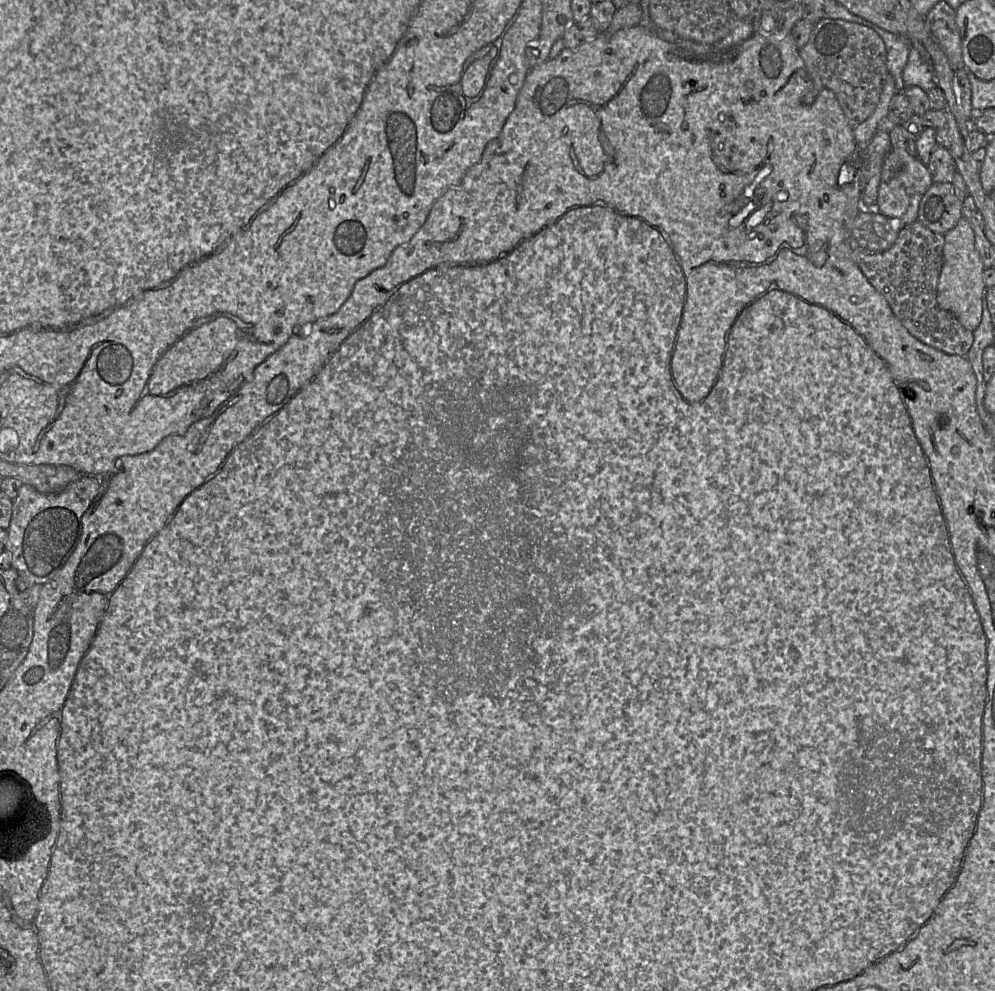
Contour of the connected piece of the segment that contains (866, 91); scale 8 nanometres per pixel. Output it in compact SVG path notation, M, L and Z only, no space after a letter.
M821 19L799 54L813 81L813 88L802 98L804 104L812 104L821 90L828 89L835 94L852 129L873 114L889 73L885 44L873 29L841 19Z

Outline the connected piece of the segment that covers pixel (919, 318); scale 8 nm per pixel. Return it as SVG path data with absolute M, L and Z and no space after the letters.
M915 221L899 230L895 243L882 252L853 249L853 260L870 284L887 300L907 331L924 344L946 354L966 356L973 332L937 303L937 284L943 264L944 235Z

